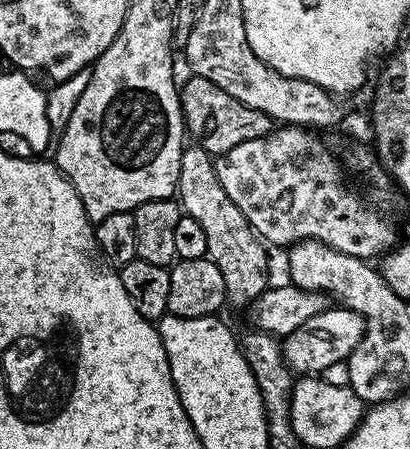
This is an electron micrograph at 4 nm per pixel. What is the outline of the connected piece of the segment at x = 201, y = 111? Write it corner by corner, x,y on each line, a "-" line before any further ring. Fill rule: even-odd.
194,75
188,76
188,78
187,82
182,82
179,90
179,107
183,110
183,123
190,140
194,144
200,145
205,152
212,155
227,153
241,143
249,143
249,139
261,139
271,133
273,122
269,115
265,115
265,111
257,111
253,107
241,103
241,99
233,99
233,95
229,95
229,91
221,91
221,87
217,87
217,83
209,83
209,79

